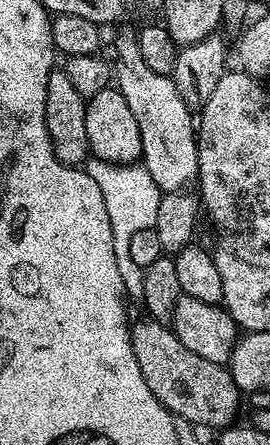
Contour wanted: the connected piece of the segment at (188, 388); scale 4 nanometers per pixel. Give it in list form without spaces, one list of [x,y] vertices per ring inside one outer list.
[[[144,317],[141,323],[133,322],[130,330],[134,358],[138,360],[138,369],[142,369],[142,377],[146,377],[146,385],[150,385],[150,393],[154,393],[154,397],[158,397],[160,404],[167,411],[171,411],[176,419],[184,419],[200,429],[203,427],[223,429],[237,422],[236,414],[240,411],[240,403],[242,407],[242,392],[229,376],[225,364],[206,361],[206,357],[198,357],[198,353],[190,353],[190,349],[186,349],[186,345],[178,341],[171,326],[167,323],[160,323],[157,319]]]

